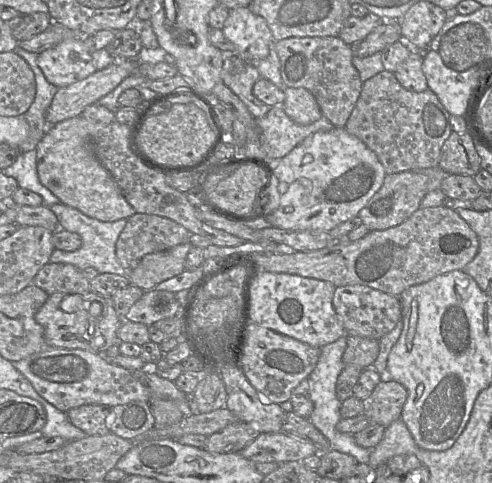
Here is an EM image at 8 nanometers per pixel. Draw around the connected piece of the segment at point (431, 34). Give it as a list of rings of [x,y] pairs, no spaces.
[[[419,1],[400,19],[401,34],[416,49],[427,50],[445,22],[444,9],[429,1]]]

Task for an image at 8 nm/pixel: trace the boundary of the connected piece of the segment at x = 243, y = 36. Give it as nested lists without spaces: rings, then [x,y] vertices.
[[[248,7],[229,10],[222,32],[234,44],[236,53],[251,63],[266,58],[271,43],[276,42],[265,19]]]

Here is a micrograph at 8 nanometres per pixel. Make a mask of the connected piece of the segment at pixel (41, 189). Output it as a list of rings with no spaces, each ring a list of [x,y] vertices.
[[[36,150],[20,152],[16,161],[9,167],[2,170],[8,176],[14,178],[20,188],[25,188],[39,194],[43,198],[45,206],[52,206],[61,203],[60,200],[39,180],[37,171]]]

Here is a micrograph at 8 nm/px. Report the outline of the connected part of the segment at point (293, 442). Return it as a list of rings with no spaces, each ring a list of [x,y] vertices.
[[[284,432],[260,433],[239,453],[255,464],[263,462],[283,464],[320,454],[311,442],[297,439]]]

